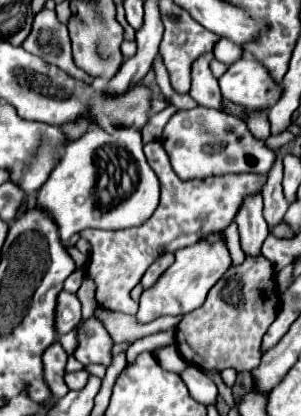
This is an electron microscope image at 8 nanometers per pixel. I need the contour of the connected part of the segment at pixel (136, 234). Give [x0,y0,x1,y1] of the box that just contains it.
[80,142,264,314]

